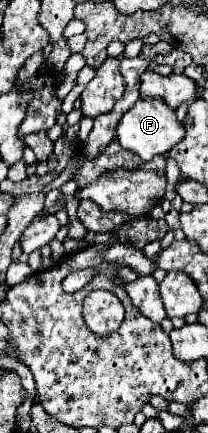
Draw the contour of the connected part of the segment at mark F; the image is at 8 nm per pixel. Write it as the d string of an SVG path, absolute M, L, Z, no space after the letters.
M139 98L119 120L115 134L121 148L137 154L141 160L151 160L157 154L167 154L185 136L185 128L177 120L175 110L169 108L161 98L153 98L153 100Z

